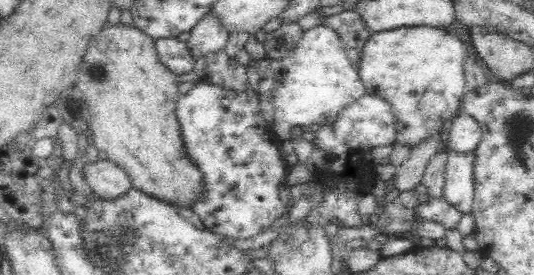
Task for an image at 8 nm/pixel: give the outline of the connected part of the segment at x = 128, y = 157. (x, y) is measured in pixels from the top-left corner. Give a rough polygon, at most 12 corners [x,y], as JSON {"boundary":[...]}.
{"boundary":[[107,24],[76,86],[132,187],[195,212],[204,172],[155,41]]}

